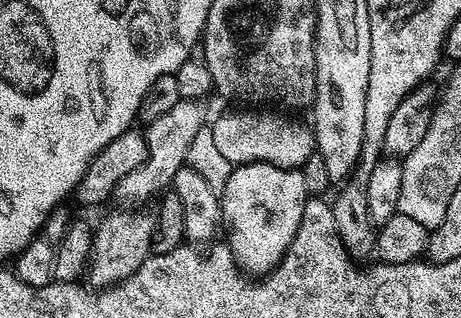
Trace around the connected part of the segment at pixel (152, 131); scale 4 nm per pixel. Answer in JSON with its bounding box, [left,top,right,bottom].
[115,98,206,199]

